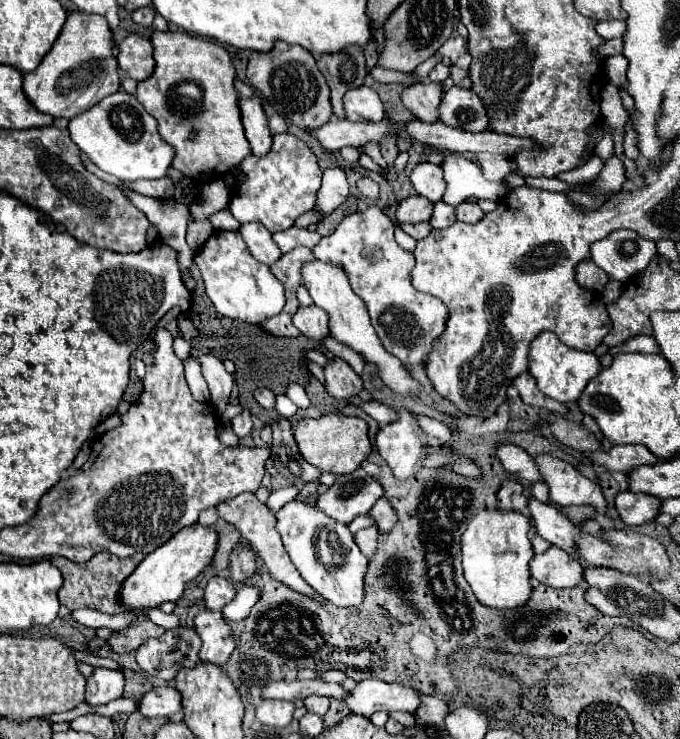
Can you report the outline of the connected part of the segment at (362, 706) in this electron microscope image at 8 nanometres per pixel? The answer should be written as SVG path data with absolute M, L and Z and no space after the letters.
M362 680L350 690L350 696L344 700L352 712L370 718L374 712L410 712L414 714L420 708L420 692L416 688L382 682L382 680Z

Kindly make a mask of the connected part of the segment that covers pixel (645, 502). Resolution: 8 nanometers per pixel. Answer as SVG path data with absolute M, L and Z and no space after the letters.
M620 492L616 496L616 510L628 526L642 526L654 520L660 512L662 500L642 492Z

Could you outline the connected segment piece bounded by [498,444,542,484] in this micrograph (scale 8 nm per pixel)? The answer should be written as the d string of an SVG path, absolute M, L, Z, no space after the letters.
M502 444L498 448L498 458L502 460L504 468L518 476L520 480L524 480L526 484L532 484L532 482L538 482L542 480L542 474L540 470L536 468L536 462L520 448L520 446L514 446L514 444Z

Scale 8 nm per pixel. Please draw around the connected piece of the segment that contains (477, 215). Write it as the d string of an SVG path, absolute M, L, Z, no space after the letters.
M462 202L456 206L456 216L460 222L466 222L466 224L474 224L474 222L480 222L484 212L480 210L478 204L474 202Z

